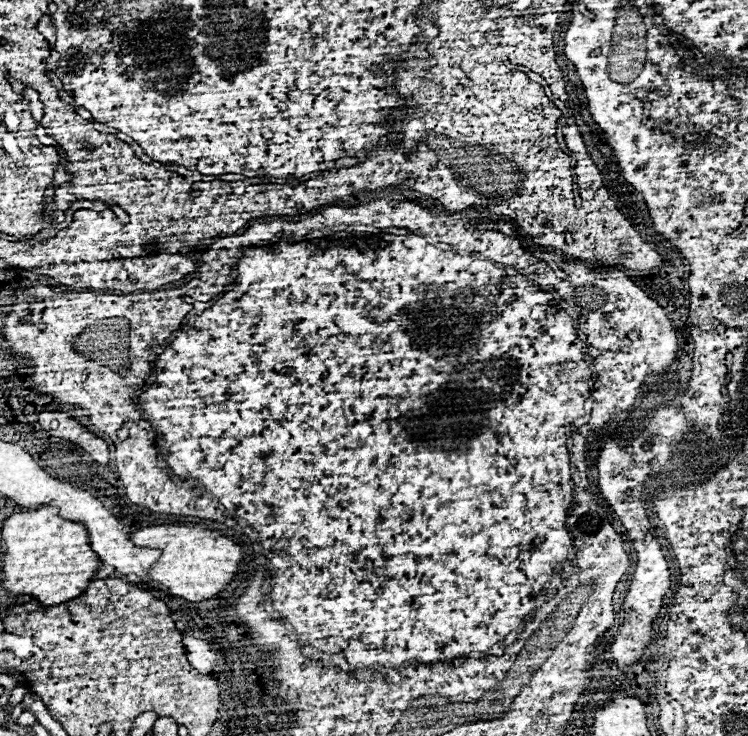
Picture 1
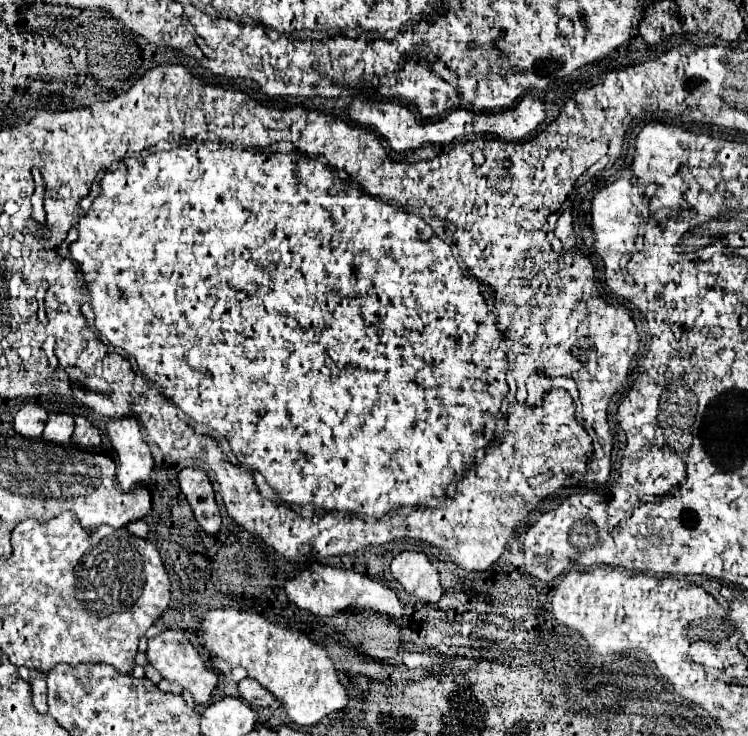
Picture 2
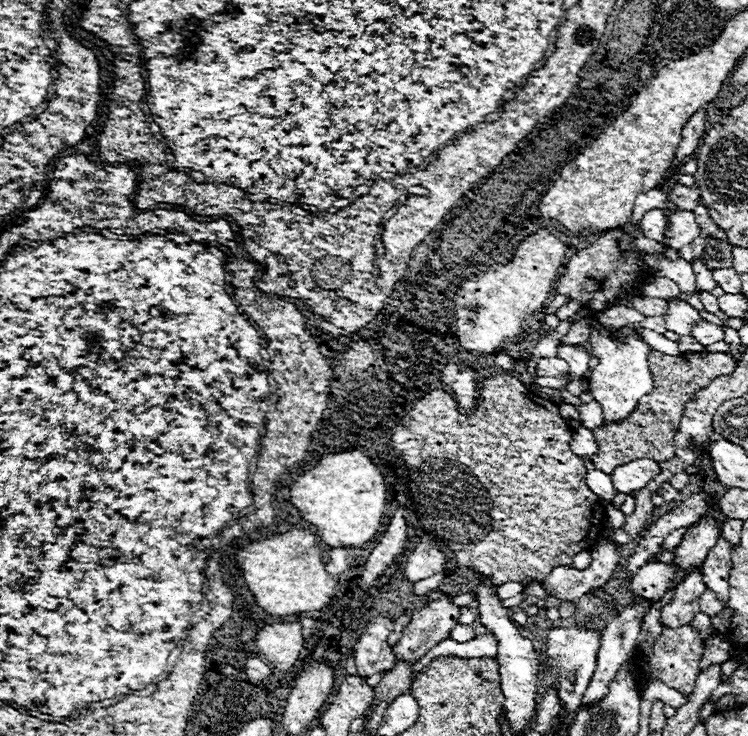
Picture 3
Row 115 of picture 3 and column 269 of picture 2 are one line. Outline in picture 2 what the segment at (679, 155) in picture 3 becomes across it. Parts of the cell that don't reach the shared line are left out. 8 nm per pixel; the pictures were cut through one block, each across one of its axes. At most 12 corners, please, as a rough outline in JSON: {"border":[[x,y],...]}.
{"border":[[254,678],[238,684],[238,696],[250,706],[270,706],[274,698]]}

